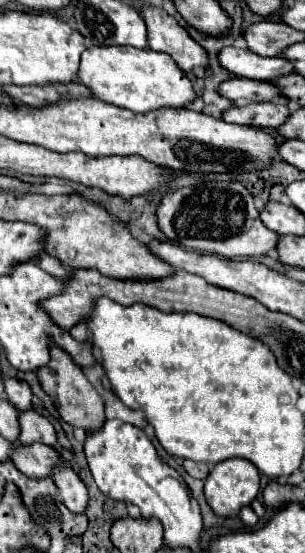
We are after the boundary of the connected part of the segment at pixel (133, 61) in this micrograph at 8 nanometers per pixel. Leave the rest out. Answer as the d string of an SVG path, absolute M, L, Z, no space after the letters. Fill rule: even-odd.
M130 45L84 49L78 81L90 89L92 97L116 107L130 109L134 113L146 113L158 107L184 107L186 103L196 99L190 79L166 53L136 49Z

